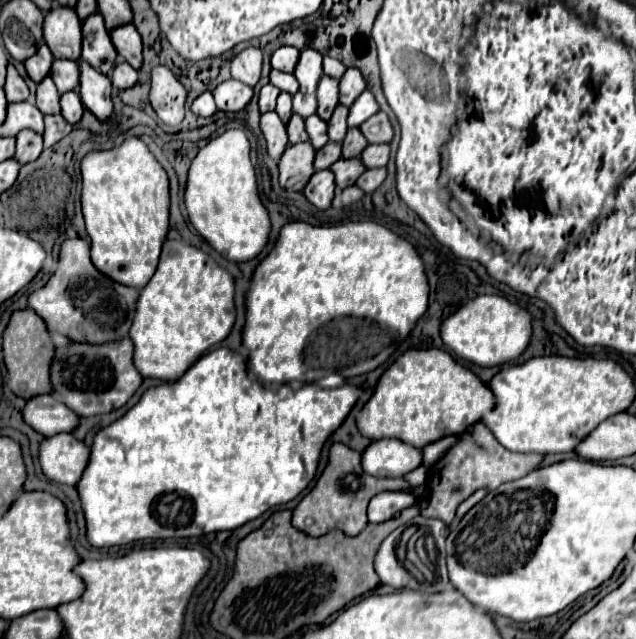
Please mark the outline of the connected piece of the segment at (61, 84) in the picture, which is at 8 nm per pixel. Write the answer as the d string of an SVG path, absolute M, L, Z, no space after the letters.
M54 59L52 67L50 67L50 77L56 83L58 93L66 93L66 89L76 89L76 85L78 85L76 63L64 61L64 59Z

